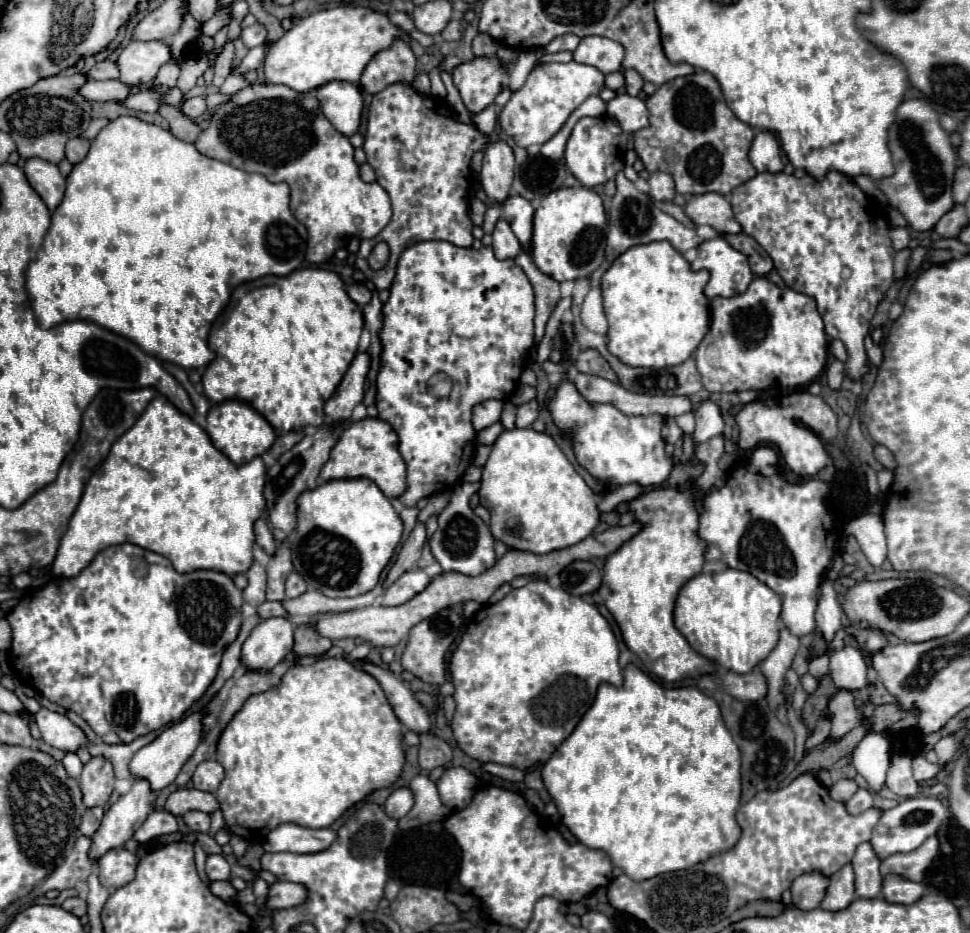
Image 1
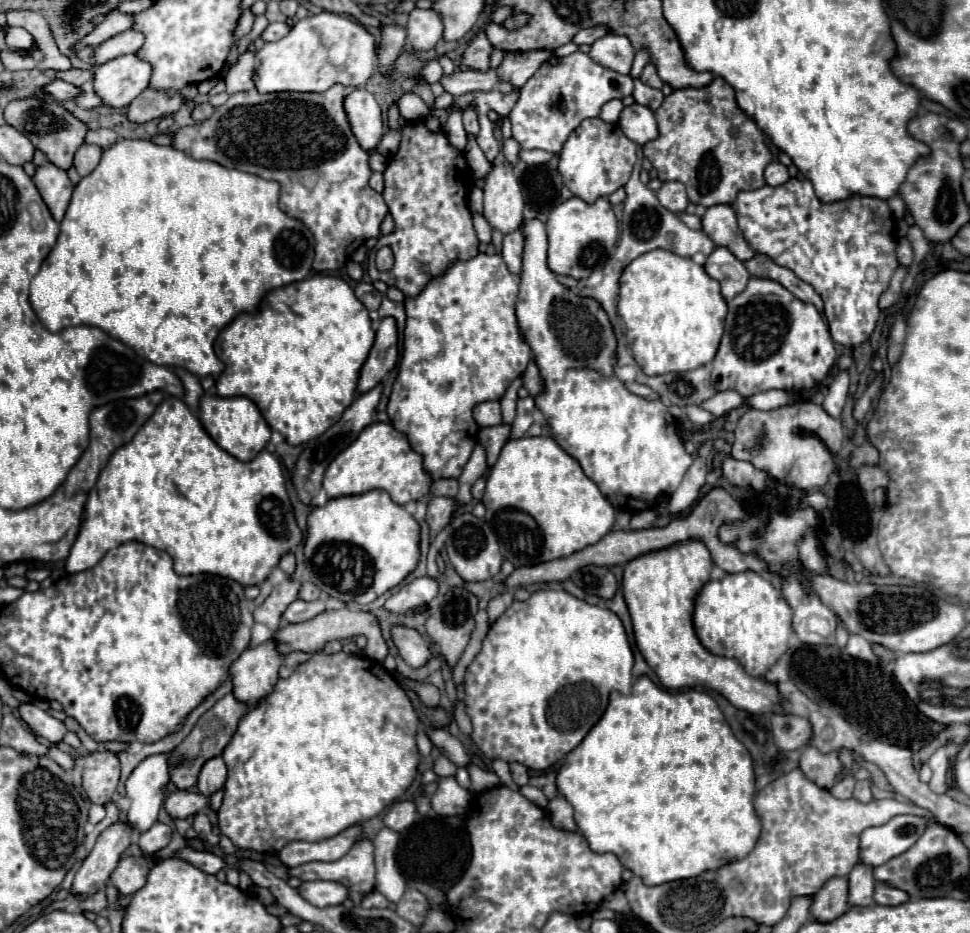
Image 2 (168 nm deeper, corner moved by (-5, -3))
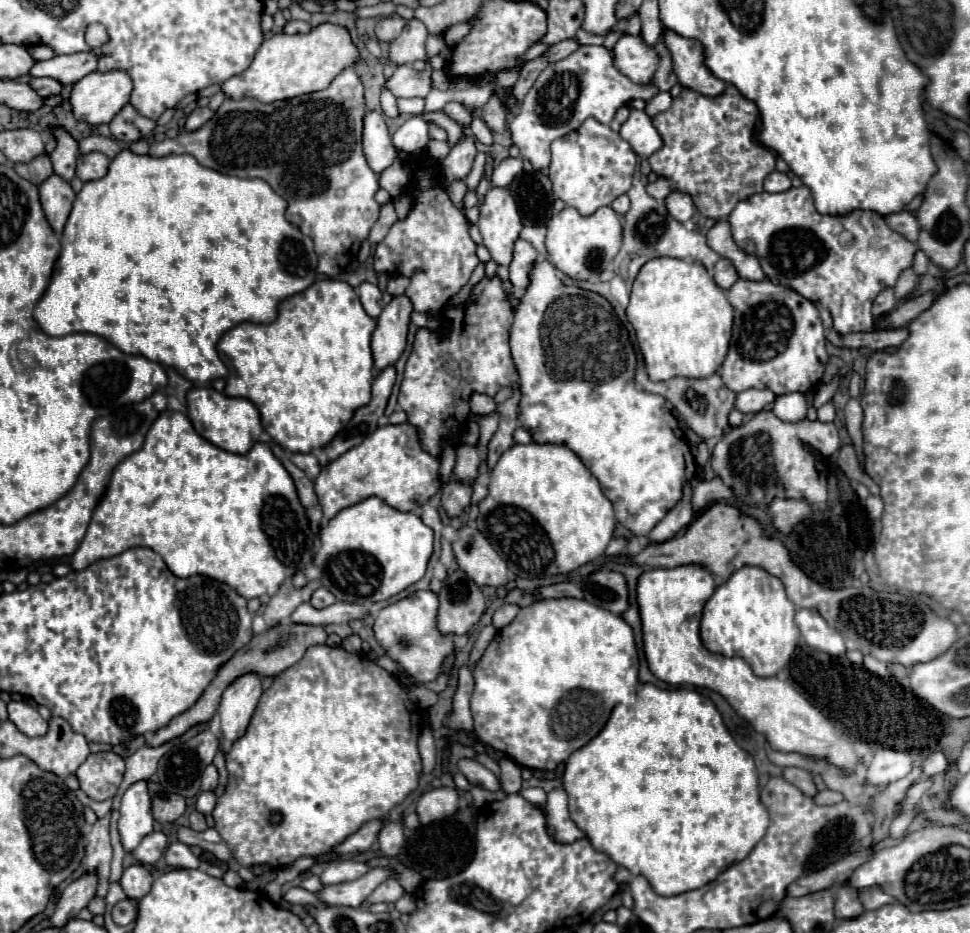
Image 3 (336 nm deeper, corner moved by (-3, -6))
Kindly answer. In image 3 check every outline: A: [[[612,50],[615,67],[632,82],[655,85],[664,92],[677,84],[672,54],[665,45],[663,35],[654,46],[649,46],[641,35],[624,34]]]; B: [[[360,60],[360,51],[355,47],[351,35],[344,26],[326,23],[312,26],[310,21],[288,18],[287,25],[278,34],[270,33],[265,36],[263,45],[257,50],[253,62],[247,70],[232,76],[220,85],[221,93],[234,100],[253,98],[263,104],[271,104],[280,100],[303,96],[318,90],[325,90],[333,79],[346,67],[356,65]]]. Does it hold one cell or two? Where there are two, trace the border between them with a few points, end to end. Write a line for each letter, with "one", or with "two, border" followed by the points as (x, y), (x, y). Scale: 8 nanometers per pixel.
A: two, border (654, 46), (654, 50), (659, 57), (659, 64), (654, 73), (652, 84)
B: two, border (313, 26), (306, 33), (291, 34), (282, 32)

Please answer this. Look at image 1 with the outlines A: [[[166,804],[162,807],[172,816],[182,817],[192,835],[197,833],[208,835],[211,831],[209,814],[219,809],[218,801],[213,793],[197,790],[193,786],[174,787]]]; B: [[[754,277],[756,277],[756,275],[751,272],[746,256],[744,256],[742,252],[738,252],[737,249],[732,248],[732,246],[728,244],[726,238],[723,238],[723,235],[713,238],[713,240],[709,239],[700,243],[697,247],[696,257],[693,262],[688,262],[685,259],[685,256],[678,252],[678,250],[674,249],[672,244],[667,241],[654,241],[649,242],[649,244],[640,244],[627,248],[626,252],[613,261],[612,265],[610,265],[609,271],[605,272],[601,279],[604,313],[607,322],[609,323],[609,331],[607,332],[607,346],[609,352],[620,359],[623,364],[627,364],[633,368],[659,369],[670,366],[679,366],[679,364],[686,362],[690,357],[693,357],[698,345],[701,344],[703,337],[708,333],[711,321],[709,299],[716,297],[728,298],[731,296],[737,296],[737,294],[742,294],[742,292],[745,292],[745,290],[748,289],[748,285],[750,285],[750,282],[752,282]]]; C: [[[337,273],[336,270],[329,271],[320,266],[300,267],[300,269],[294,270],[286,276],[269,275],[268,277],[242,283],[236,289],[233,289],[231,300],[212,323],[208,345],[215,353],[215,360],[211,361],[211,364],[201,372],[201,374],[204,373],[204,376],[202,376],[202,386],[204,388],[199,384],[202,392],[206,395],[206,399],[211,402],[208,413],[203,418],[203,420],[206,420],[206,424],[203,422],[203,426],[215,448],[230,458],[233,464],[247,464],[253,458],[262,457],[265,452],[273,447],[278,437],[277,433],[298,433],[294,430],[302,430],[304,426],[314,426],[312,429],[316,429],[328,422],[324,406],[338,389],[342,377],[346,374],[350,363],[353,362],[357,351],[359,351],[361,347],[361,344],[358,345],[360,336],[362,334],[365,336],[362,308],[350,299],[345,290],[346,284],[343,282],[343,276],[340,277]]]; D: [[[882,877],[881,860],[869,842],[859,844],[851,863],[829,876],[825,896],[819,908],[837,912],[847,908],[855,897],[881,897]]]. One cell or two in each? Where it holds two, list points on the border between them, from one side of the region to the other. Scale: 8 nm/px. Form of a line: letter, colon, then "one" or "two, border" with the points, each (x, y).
A: two, border (208, 815), (204, 811), (190, 810), (180, 816)
B: two, border (691, 262), (694, 270), (703, 268), (709, 274), (703, 289), (708, 299)
C: two, border (211, 403), (220, 402), (225, 399), (241, 399), (257, 411), (277, 432)
D: two, border (851, 863), (853, 880), (855, 896)

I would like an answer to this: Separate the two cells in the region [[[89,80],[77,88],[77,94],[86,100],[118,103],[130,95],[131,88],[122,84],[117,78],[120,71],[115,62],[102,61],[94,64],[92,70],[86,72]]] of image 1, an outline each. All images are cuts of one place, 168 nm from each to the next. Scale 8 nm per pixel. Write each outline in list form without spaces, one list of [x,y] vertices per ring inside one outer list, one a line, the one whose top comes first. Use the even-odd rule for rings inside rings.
[[[102,61],[94,64],[92,70],[86,72],[86,78],[92,80],[111,80],[117,79],[120,75],[120,71],[116,67],[115,62]]]
[[[89,79],[77,88],[77,94],[89,100],[89,102],[104,101],[118,103],[118,101],[126,99],[130,92],[131,88],[126,86],[126,84],[122,84],[118,79],[101,81]]]

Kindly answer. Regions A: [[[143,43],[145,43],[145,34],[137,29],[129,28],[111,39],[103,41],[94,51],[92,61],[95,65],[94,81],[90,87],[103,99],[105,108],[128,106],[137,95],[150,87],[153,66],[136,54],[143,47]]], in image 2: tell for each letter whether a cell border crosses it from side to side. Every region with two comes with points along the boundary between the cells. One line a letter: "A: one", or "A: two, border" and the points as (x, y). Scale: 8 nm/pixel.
A: two, border (135, 54), (133, 52), (120, 54), (95, 66)

